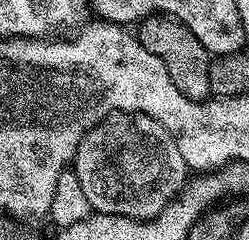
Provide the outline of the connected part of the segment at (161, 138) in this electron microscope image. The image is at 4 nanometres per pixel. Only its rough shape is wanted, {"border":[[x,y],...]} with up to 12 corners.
{"border":[[118,112],[77,144],[92,211],[156,218],[189,181],[169,132]]}

